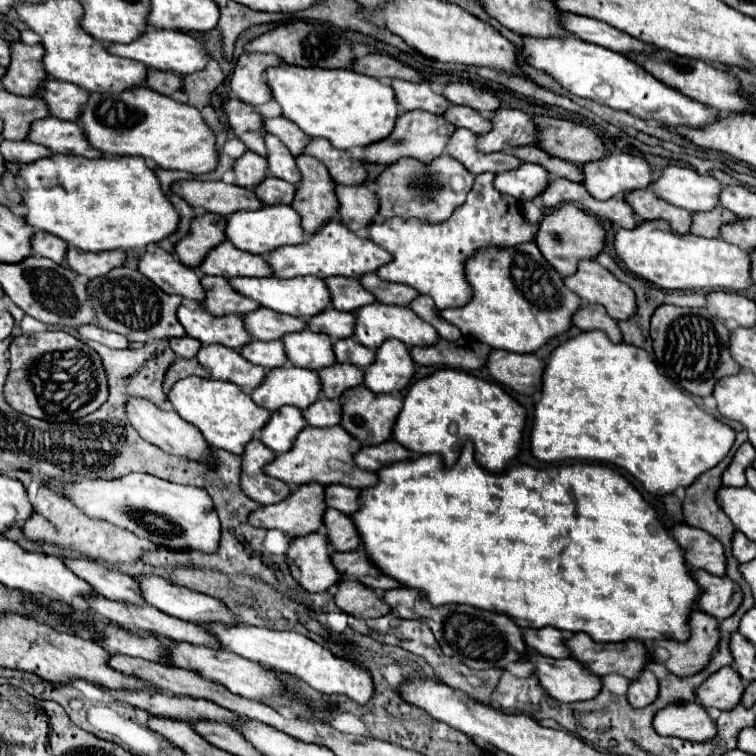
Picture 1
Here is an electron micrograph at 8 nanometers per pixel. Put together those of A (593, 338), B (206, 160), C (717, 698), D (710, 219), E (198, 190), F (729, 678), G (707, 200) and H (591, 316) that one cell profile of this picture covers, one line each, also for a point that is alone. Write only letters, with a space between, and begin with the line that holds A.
A
B
C F
D
E
G
H

